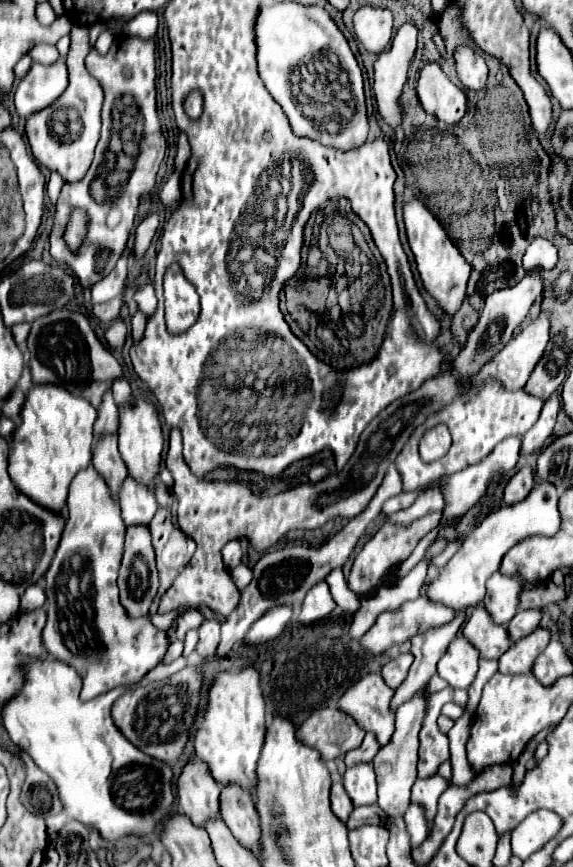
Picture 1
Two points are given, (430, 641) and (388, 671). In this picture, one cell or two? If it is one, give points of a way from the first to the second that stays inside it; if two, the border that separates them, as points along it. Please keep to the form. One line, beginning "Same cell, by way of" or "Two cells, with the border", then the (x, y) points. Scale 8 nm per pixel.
Two cells, with the border (395, 689), (399, 688), (403, 683), (411, 664), (414, 662), (413, 653), (408, 649)

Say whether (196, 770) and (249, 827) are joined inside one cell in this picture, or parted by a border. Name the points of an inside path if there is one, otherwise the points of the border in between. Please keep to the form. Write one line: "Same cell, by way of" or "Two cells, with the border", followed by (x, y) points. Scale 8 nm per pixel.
Two cells, with the border (220, 815), (219, 798), (220, 795), (222, 795), (223, 786)

